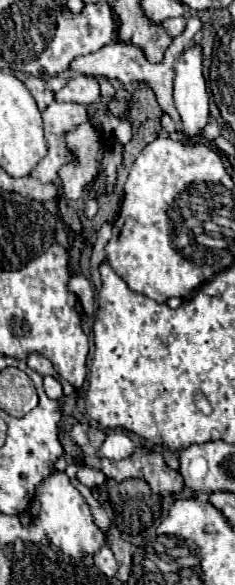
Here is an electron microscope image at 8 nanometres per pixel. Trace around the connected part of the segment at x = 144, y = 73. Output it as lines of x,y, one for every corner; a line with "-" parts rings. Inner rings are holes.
191,17
187,21
187,27
183,31
183,35
175,37
175,41
169,45
169,49
165,51
165,57
161,63
149,63
145,57
143,57
143,51
135,45
127,45
127,43
121,43
121,41
115,41
111,45
105,45
101,51
95,51
95,53
89,53
89,55
83,55
83,57
77,57
73,59
73,63
69,65
71,71
75,73
81,73
81,75
91,75
91,77
107,77
107,79
117,79
121,83
145,83
153,89
161,109
175,121
177,125
177,131
181,131
181,117
173,105
173,65
175,65
175,59
181,55
181,51
193,41
193,35
197,33
197,29
201,29
201,19
199,17

